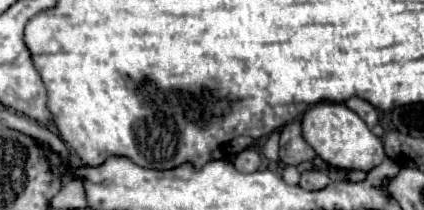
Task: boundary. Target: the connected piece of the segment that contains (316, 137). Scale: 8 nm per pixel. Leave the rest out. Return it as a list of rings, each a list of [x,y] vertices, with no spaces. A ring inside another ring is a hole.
[[[317,103],[309,107],[303,115],[303,139],[315,149],[315,153],[331,167],[339,169],[359,169],[359,171],[371,171],[377,167],[383,157],[383,143],[379,137],[375,137],[365,121],[347,109],[343,103]]]

